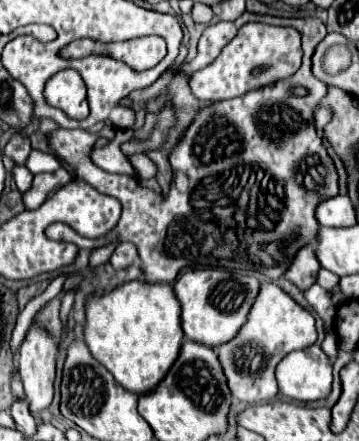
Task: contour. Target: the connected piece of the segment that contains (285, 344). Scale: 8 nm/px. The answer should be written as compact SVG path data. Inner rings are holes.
M262 281L256 301L238 335L232 341L214 347L214 351L218 351L218 361L228 379L232 397L244 403L262 403L274 399L278 395L278 385L274 377L276 365L290 351L304 349L316 343L318 335L314 323L316 323L314 317L304 307L300 307L294 299L290 299L288 293L284 293L274 283ZM254 363L266 363L266 365L254 375Z

